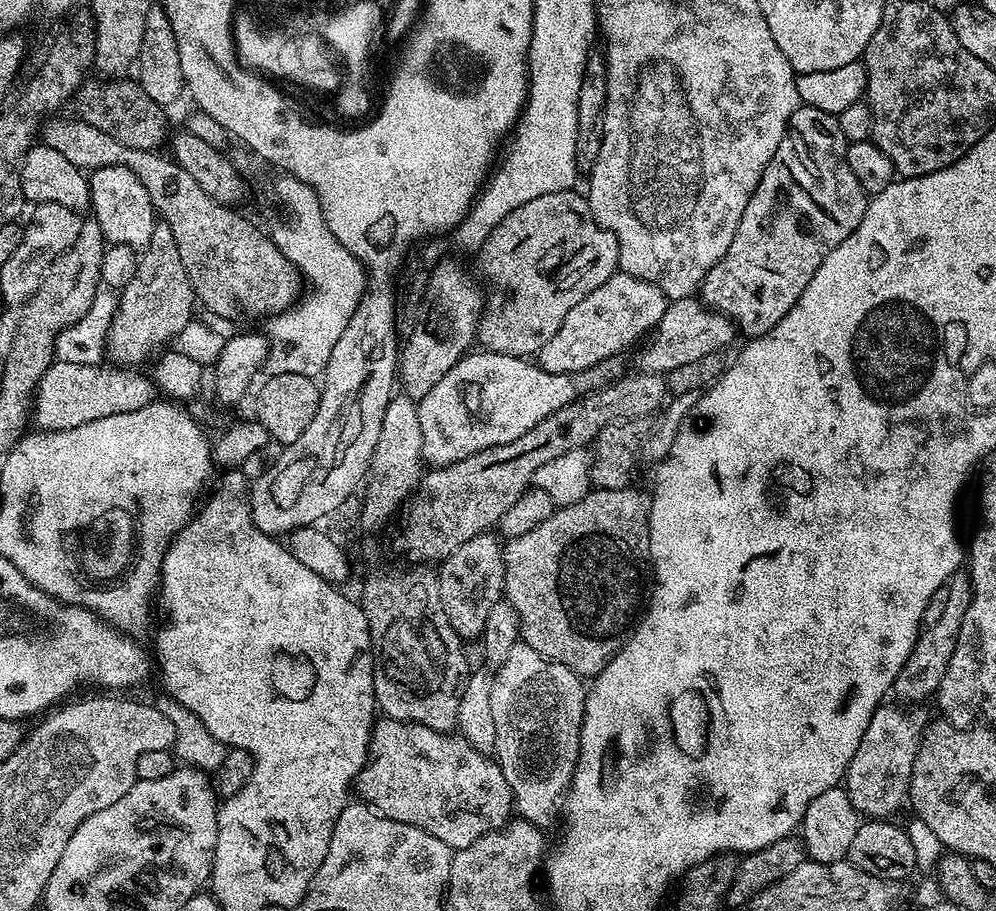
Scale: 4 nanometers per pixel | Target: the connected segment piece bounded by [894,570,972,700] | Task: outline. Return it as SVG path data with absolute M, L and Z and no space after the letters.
M967 571L955 572L947 582L945 606L938 622L927 625L916 640L914 650L910 650L910 658L898 674L894 685L895 695L904 700L924 700L939 689L942 678L948 669L950 654L954 654L954 646L958 642L958 630L962 630L962 618L966 618L966 610L970 610L972 597L972 578Z

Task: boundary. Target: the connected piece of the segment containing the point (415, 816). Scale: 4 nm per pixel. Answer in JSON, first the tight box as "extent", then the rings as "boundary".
{"extent":[354,718,514,850],"boundary":[[[380,718],[373,724],[368,763],[356,776],[354,792],[377,812],[418,826],[453,850],[503,828],[514,812],[506,774],[491,755],[478,751],[459,734],[430,730],[430,726],[405,720]]]}

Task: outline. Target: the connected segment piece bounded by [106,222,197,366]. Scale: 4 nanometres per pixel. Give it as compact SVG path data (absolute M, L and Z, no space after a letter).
M163 222L153 224L152 233L148 235L147 249L141 251L138 257L134 278L131 278L124 288L119 289L119 304L109 327L106 352L110 358L112 355L111 363L116 366L144 366L140 364L146 363L151 358L152 352L159 353L194 319L192 304L197 303L197 298L192 293L190 274L186 274L186 266L182 266L178 245L174 242L174 234L170 232L168 224Z

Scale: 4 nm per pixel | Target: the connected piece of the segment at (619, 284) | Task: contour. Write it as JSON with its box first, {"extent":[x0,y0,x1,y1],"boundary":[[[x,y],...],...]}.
{"extent":[538,270,669,372],"boundary":[[[617,270],[598,290],[594,290],[578,306],[574,306],[572,312],[566,314],[562,326],[558,326],[558,334],[546,342],[538,353],[538,364],[548,371],[549,368],[556,368],[552,364],[552,356],[560,356],[564,364],[560,368],[565,368],[567,372],[572,372],[572,364],[580,360],[580,356],[600,356],[603,360],[609,359],[609,354],[604,350],[604,332],[608,332],[608,340],[612,340],[612,332],[624,324],[624,337],[632,338],[635,332],[647,333],[656,327],[652,320],[652,308],[663,308],[667,310],[669,299],[654,286],[645,280],[634,278],[628,272]]]}

